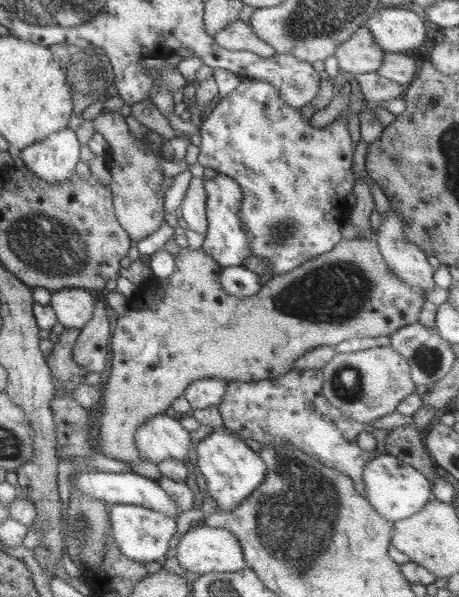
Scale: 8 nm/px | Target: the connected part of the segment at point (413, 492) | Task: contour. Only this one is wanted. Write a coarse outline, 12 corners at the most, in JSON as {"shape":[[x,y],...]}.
{"shape":[[389,453],[362,473],[364,496],[396,522],[432,498],[423,473]]}

